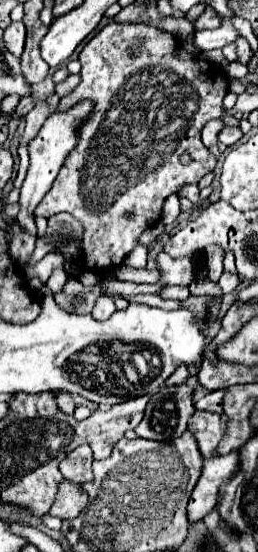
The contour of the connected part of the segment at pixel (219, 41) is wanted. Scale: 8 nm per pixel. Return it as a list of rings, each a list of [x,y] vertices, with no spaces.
[[[223,18],[223,26],[217,30],[195,30],[193,34],[193,46],[201,52],[223,48],[225,44],[233,42],[239,36],[239,32],[233,28],[229,20]]]

